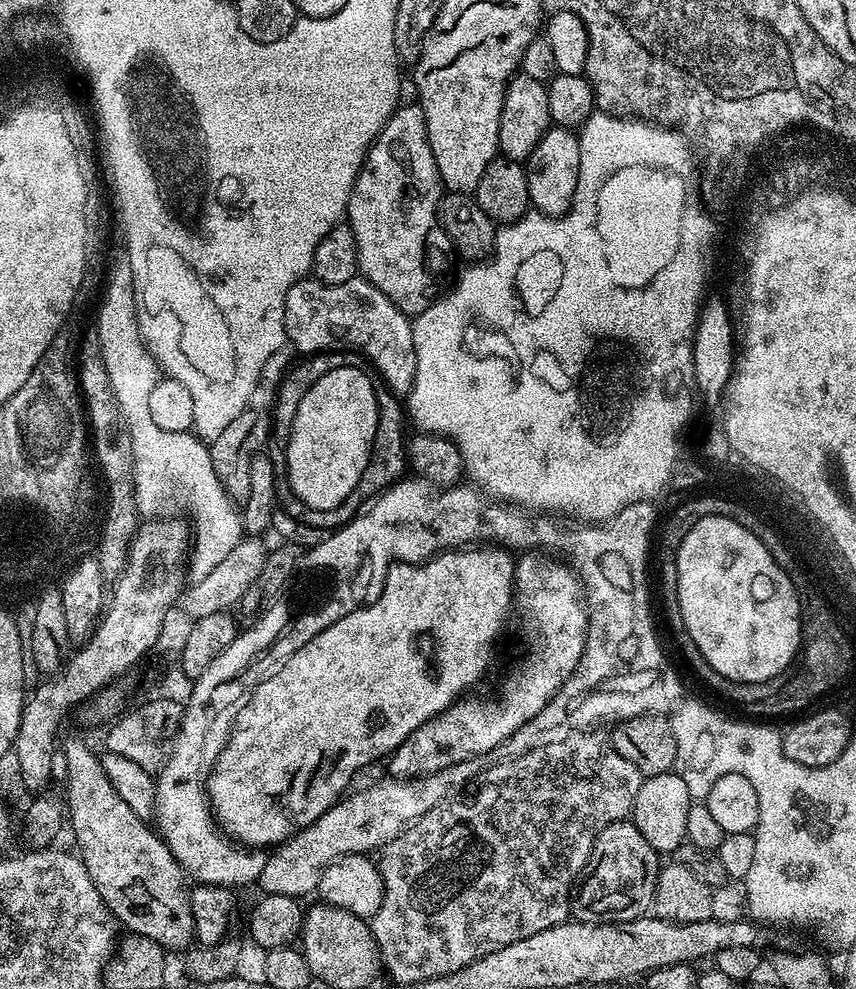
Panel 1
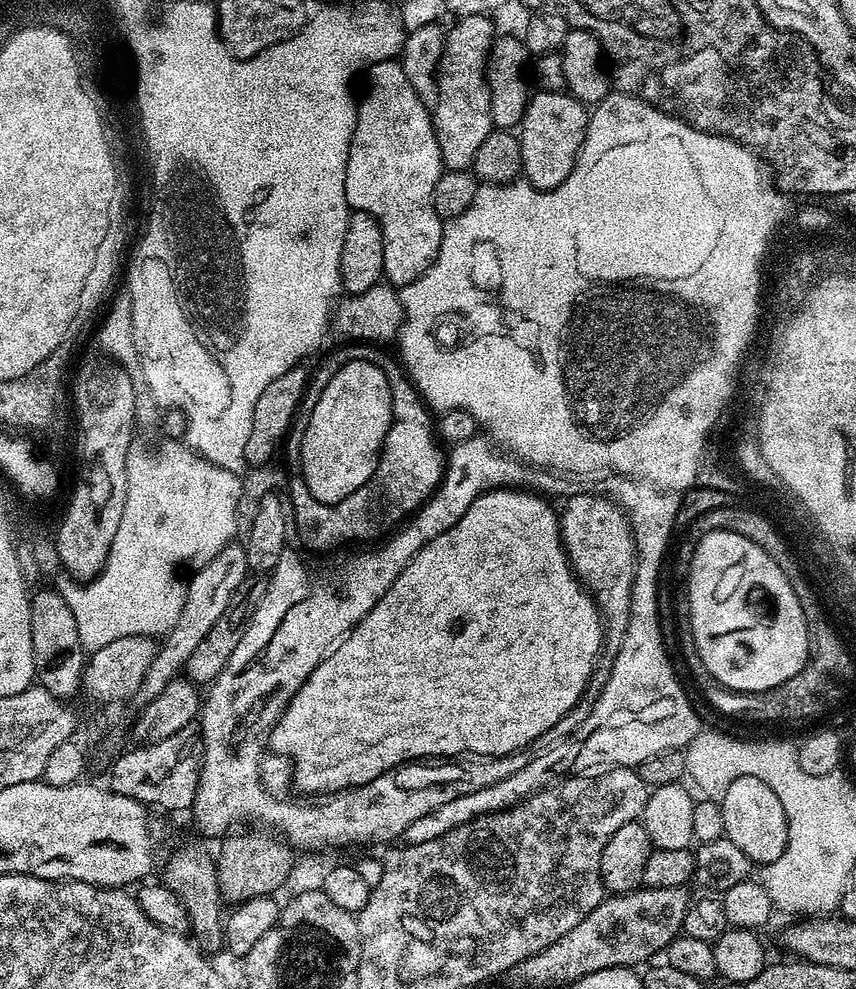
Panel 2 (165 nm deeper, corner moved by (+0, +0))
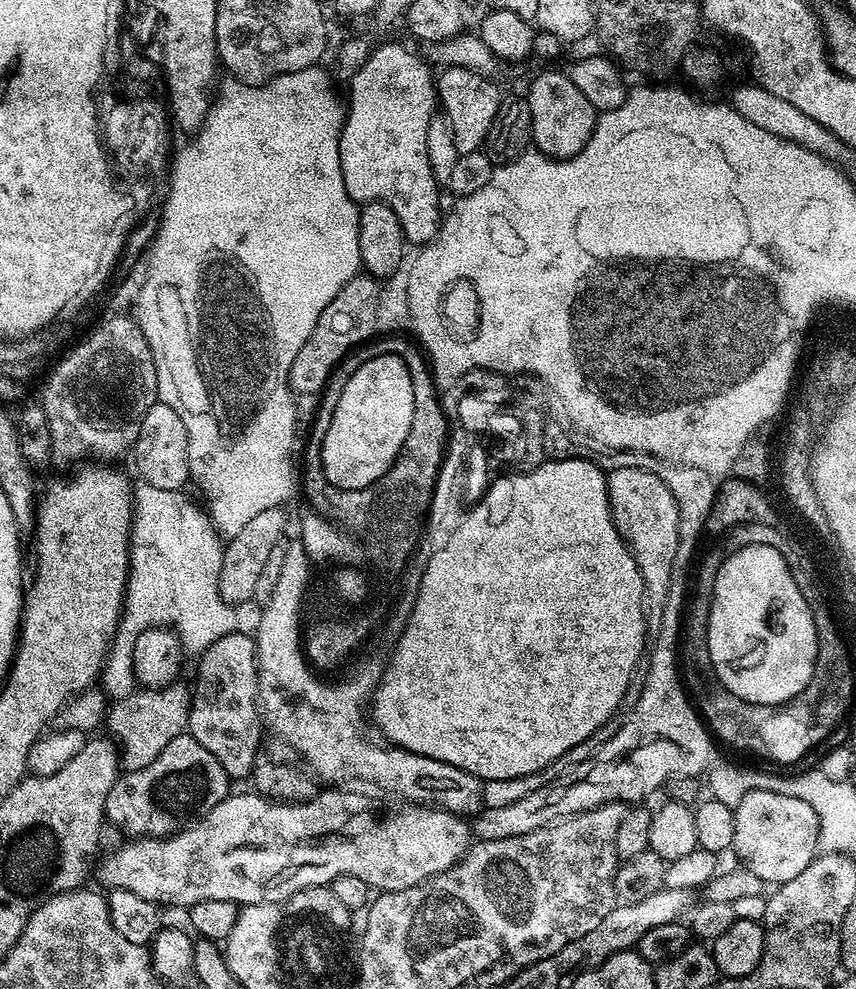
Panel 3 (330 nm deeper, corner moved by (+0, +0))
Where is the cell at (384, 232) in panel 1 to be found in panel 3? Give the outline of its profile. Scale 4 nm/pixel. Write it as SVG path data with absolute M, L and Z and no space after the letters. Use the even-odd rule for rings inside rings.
M384 44L381 48L373 47L368 53L368 60L357 70L356 75L351 77L352 101L349 102L348 108L346 104L346 115L343 117L340 129L340 165L342 166L344 185L350 194L350 198L360 206L373 202L390 206L390 210L394 210L394 214L398 214L398 222L404 231L404 239L409 245L427 244L435 240L436 233L439 232L442 223L442 211L440 212L440 190L442 192L442 188L431 172L426 144L427 127L430 126L438 108L438 84L434 79L434 72L432 76L431 71L433 72L433 69L423 55L416 53L415 56L410 49L403 48L400 44Z

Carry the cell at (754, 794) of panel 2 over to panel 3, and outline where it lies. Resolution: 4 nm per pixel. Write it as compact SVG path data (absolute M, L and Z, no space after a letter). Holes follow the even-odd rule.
M758 788L745 793L734 811L736 818L731 851L736 852L740 859L737 861L758 874L765 885L779 886L790 882L790 878L798 878L798 874L802 874L802 870L816 859L822 844L820 815L810 802Z

